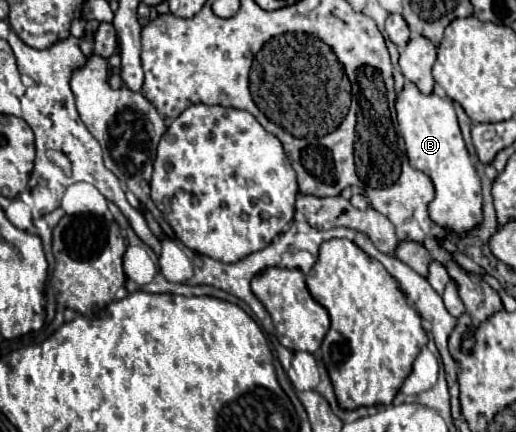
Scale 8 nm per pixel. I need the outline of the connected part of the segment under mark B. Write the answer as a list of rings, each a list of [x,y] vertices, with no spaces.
[[[411,81],[397,93],[397,121],[405,139],[409,163],[427,173],[435,185],[435,199],[429,203],[429,217],[451,231],[469,231],[481,221],[481,179],[471,165],[453,101],[437,93],[423,95]]]

